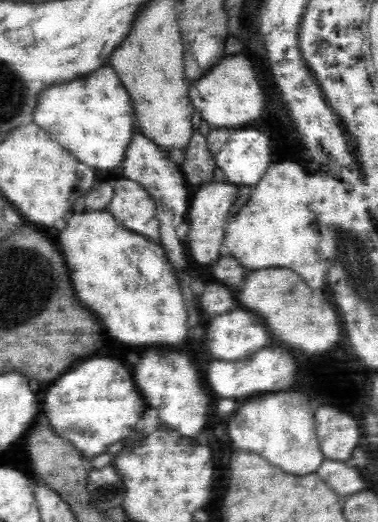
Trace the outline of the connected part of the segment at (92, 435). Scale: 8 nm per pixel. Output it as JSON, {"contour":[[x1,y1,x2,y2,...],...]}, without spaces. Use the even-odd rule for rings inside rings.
{"contour":[[92,357,78,363,72,371,64,373,48,387,44,397,44,413,56,435,72,442,89,461,105,453,109,445,134,433,136,423,148,407,138,391,132,373,120,361]]}

